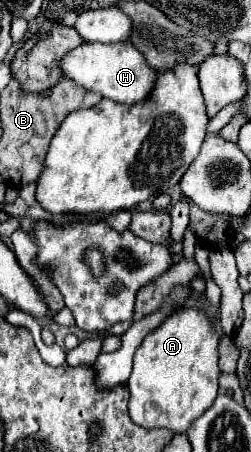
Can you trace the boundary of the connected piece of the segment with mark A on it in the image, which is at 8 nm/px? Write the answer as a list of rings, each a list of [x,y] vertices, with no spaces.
[[[185,307],[173,313],[161,327],[149,333],[133,355],[129,387],[129,415],[145,429],[165,427],[185,433],[217,397],[219,381],[219,335],[203,309]]]

